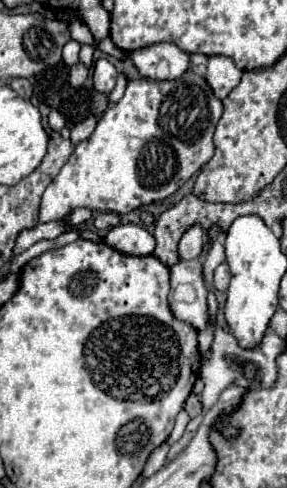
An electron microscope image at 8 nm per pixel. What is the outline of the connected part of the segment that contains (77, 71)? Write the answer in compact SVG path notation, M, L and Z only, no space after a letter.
M77 63L77 65L73 65L73 67L71 67L69 83L71 83L73 87L81 87L81 85L85 83L87 75L89 75L89 69L87 69L83 63Z

